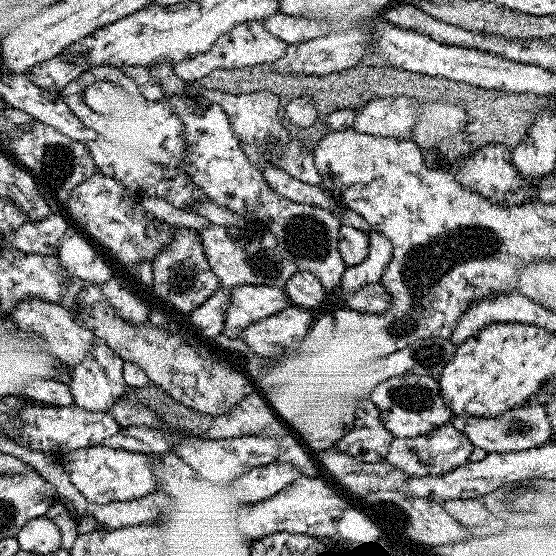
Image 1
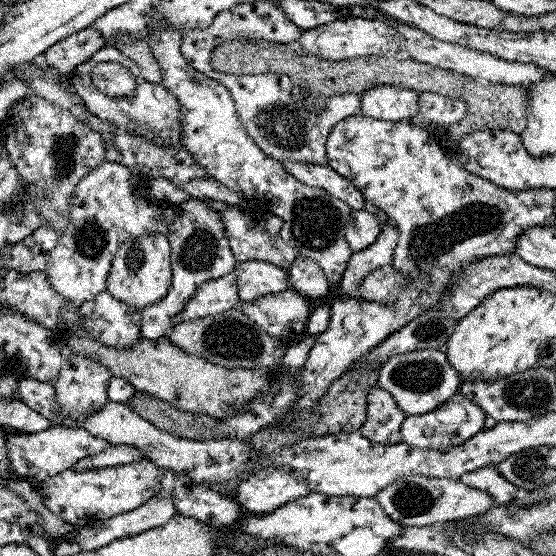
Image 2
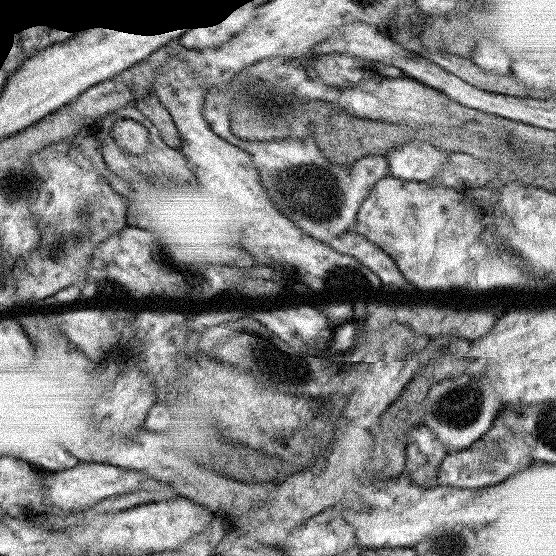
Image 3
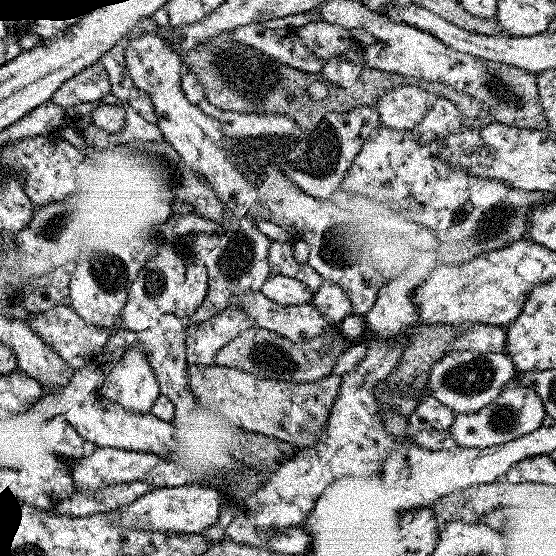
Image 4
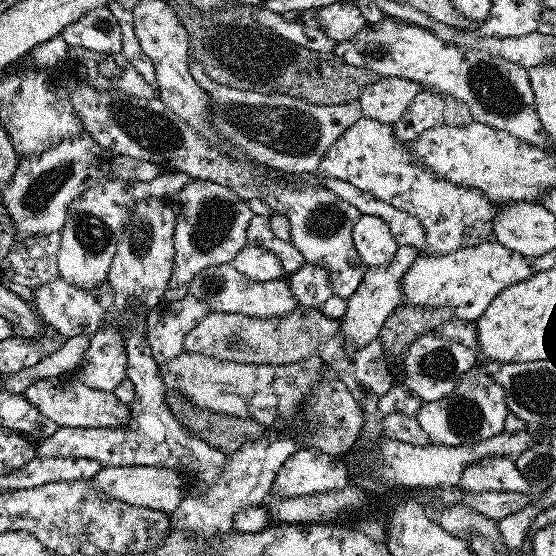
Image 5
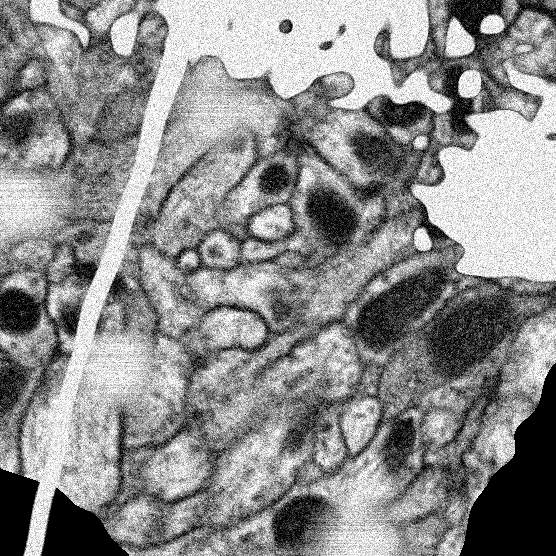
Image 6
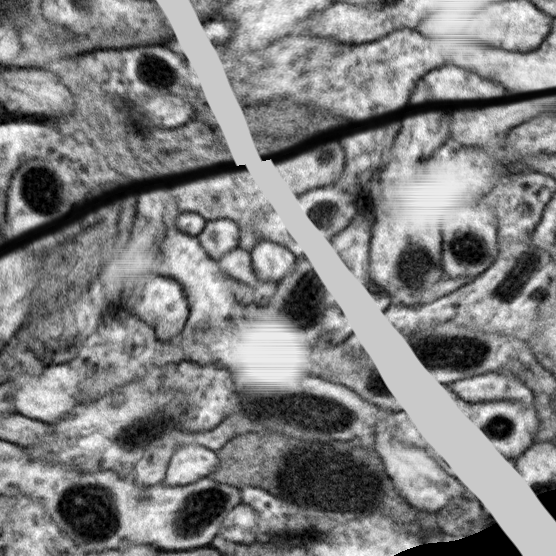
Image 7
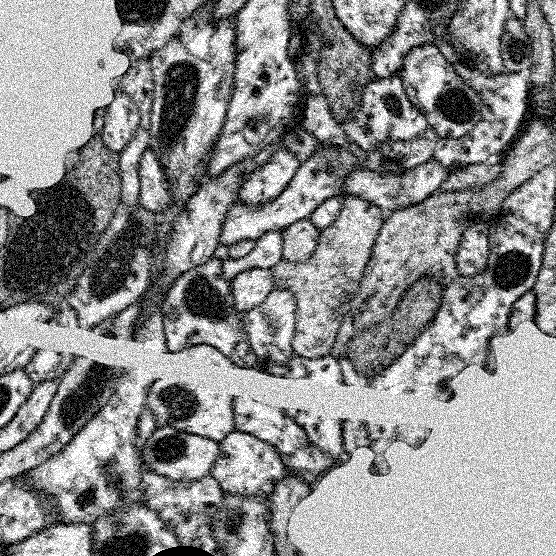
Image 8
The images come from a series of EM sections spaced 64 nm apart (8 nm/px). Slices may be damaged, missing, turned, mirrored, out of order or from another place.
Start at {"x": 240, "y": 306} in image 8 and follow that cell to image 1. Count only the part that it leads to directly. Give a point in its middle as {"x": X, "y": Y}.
{"x": 251, "y": 303}

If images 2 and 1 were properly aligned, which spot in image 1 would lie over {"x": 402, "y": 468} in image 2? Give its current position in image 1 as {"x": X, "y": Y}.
{"x": 381, "y": 486}

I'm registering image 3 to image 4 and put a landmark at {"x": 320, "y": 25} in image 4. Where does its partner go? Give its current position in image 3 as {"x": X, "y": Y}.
{"x": 346, "y": 55}

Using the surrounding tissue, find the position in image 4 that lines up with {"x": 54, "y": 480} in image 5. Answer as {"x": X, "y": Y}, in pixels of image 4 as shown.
{"x": 103, "y": 509}

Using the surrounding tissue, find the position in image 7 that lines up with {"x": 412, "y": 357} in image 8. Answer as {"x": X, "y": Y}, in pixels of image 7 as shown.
{"x": 320, "y": 101}

